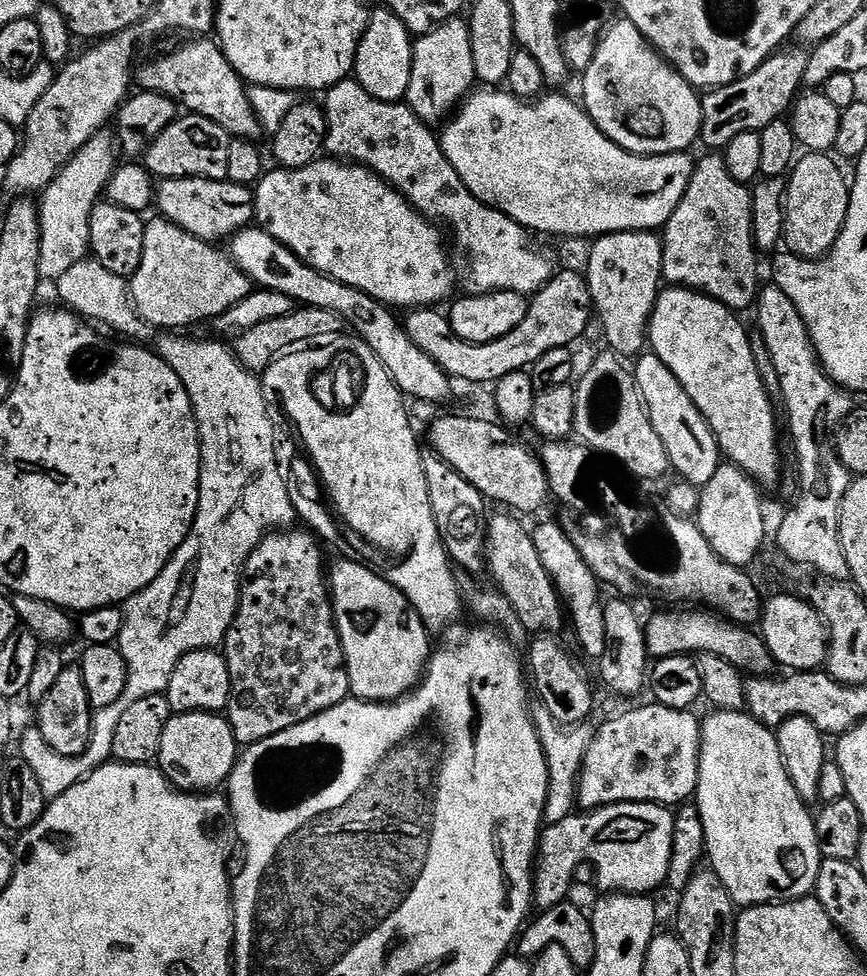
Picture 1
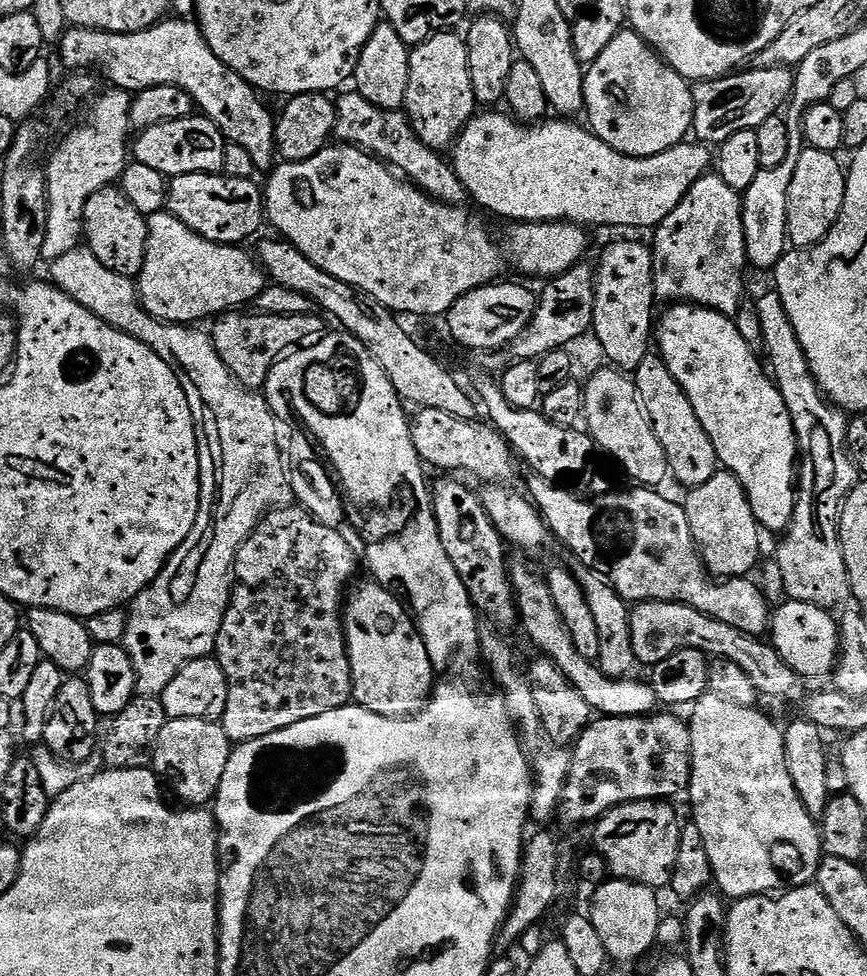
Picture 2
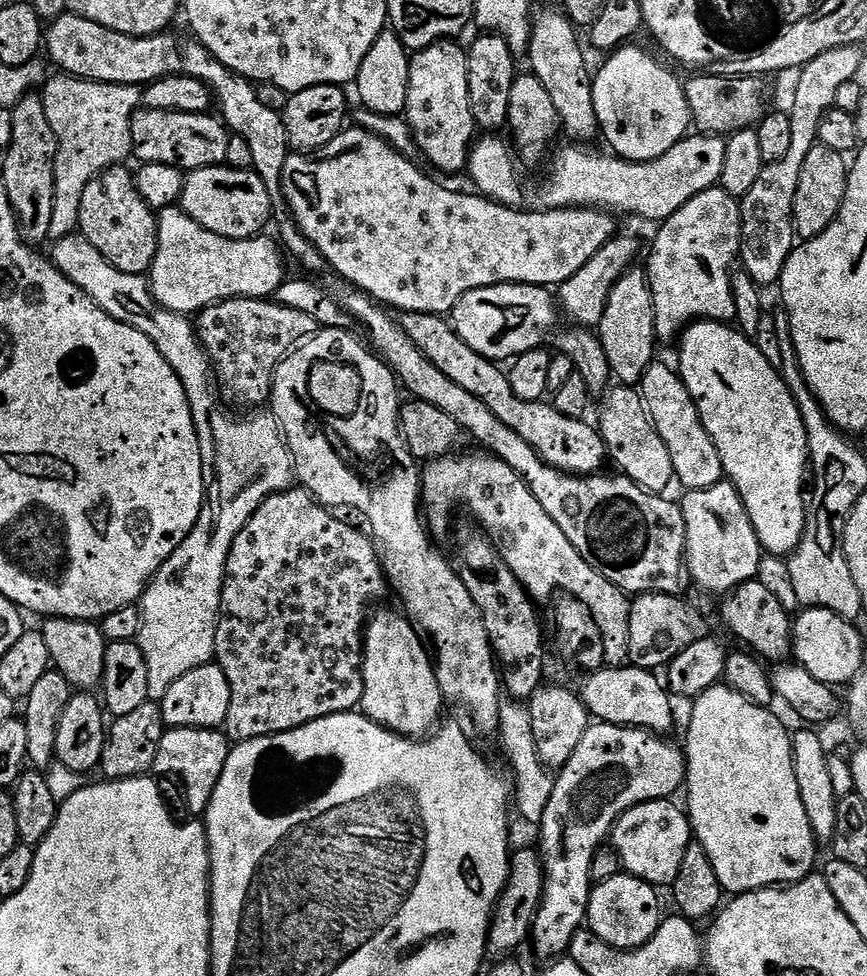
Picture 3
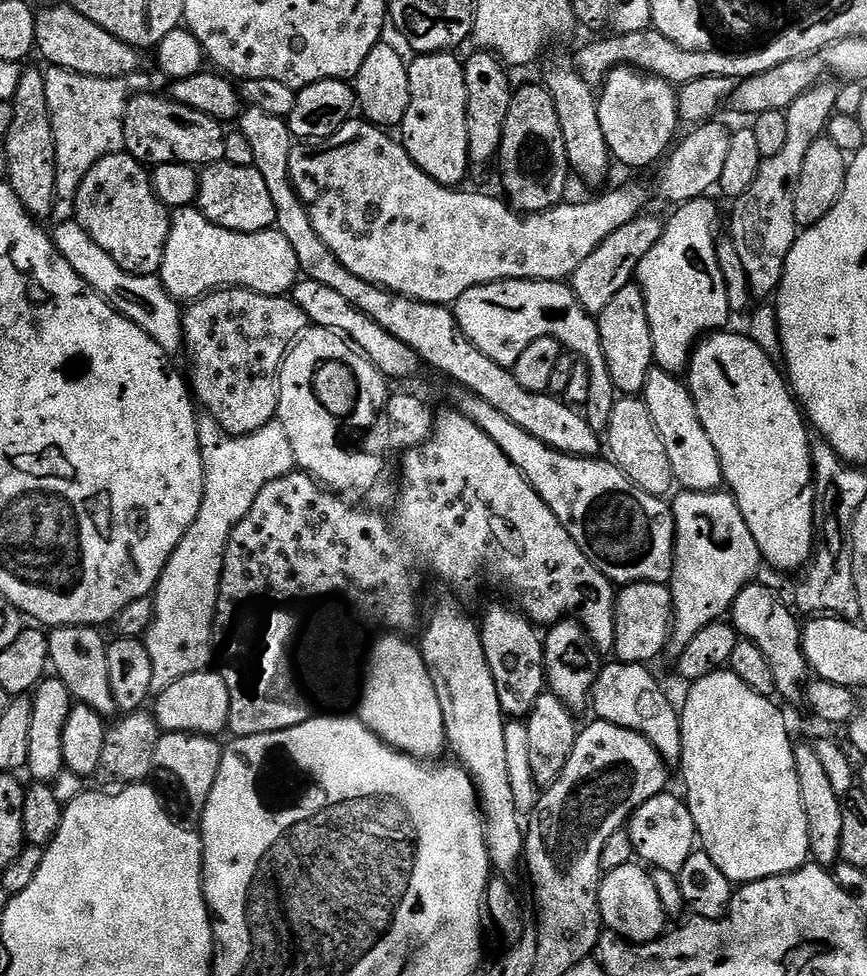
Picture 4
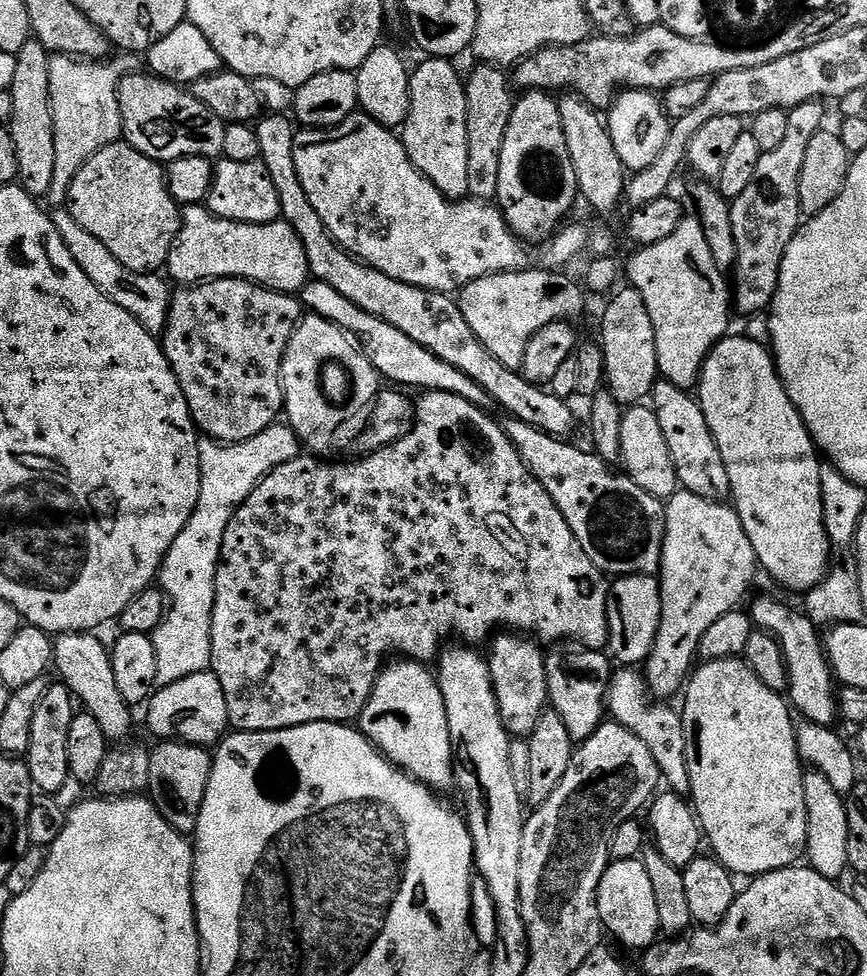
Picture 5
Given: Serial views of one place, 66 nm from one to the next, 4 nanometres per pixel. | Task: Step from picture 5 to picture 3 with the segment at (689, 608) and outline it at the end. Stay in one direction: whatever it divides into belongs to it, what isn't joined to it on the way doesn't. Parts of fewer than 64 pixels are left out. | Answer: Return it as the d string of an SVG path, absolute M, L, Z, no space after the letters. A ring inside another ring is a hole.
M721 482L683 495L680 509L686 524L684 563L691 583L693 580L704 592L727 594L747 580L757 579L761 575L762 549L736 487Z

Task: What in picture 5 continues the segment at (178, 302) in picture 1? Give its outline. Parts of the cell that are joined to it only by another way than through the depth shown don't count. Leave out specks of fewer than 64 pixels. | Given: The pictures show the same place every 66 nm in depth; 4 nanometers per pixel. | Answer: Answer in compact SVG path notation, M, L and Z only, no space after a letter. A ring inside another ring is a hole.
M189 204L181 211L180 229L174 238L174 246L170 246L166 272L173 281L176 279L175 283L180 286L202 284L206 280L217 280L218 278L242 278L243 280L253 280L256 284L264 285L265 288L273 288L275 292L289 294L299 293L310 279L306 250L302 246L298 234L294 234L292 227L282 218L269 224L234 222L218 218L204 204Z

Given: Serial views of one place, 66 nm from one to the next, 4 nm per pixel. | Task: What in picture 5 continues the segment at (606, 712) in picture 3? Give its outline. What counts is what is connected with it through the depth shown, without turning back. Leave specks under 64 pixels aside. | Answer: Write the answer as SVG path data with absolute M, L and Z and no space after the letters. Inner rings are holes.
M624 666L613 671L612 680L608 684L606 712L615 723L626 726L654 754L654 762L658 766L663 783L677 796L687 797L690 793L690 770L686 766L686 730L684 718L679 711L667 708L667 703L653 697L648 689L647 679L640 676L635 667Z

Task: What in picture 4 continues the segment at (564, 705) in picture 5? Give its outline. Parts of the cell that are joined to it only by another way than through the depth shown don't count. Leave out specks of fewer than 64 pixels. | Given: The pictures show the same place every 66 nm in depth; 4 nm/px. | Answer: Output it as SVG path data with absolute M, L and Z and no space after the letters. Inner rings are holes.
M565 618L557 620L547 629L544 642L544 674L547 687L574 714L588 712L592 699L592 687L602 667L601 653L596 651L592 639L579 620Z

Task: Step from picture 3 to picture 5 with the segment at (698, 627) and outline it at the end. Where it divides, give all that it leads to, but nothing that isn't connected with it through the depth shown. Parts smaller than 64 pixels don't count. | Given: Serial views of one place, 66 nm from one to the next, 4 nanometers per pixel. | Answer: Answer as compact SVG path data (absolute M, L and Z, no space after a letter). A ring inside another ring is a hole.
M617 576L611 581L608 589L608 646L607 655L620 666L640 666L652 653L654 638L658 634L662 598L660 582L656 576Z

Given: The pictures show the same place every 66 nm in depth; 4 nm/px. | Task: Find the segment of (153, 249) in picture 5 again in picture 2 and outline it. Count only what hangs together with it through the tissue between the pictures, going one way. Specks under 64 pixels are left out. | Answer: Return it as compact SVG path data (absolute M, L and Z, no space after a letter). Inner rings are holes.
M109 186L98 190L96 194L90 194L90 202L86 202L84 211L83 239L94 258L98 258L106 270L114 270L114 274L123 276L139 277L146 258L148 221L141 212L134 210L119 187Z

